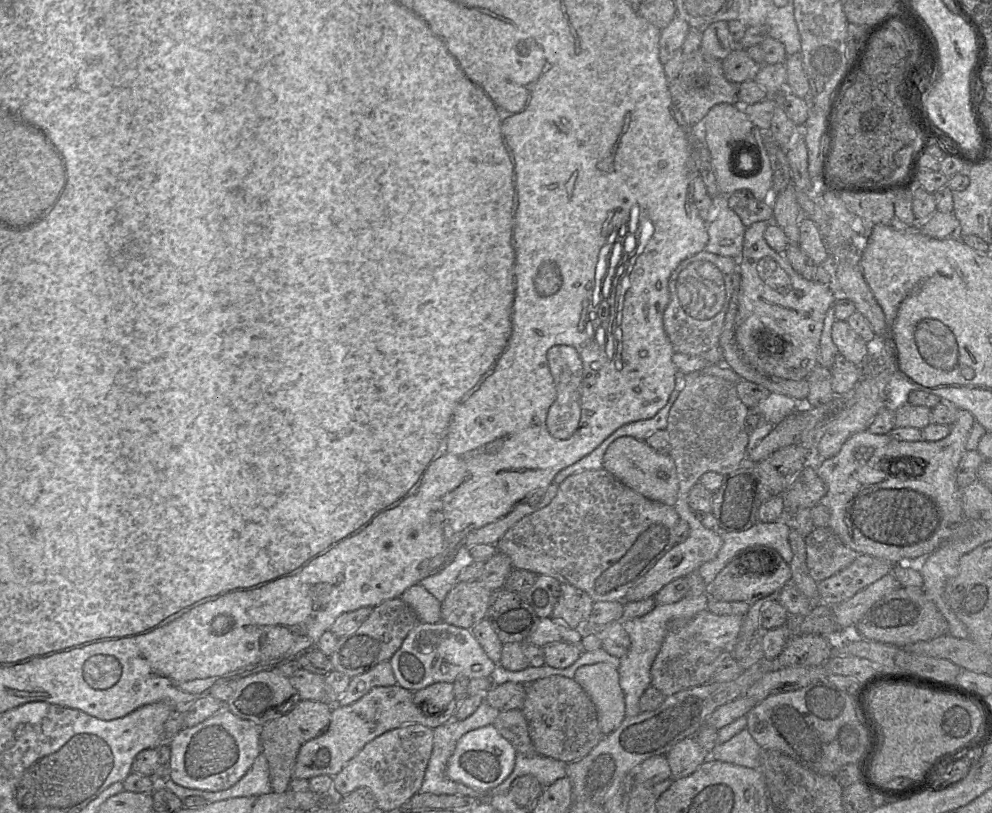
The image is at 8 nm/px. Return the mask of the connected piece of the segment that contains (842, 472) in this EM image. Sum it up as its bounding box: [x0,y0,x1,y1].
[817,409,975,565]

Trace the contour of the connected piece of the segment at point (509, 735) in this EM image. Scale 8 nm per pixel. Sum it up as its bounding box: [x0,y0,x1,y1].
[493,709,538,756]

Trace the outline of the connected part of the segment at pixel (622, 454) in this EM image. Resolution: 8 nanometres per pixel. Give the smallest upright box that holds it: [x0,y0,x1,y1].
[603,436,679,506]

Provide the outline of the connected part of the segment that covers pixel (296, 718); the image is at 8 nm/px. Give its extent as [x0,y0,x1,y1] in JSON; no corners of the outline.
[260,700,333,793]

